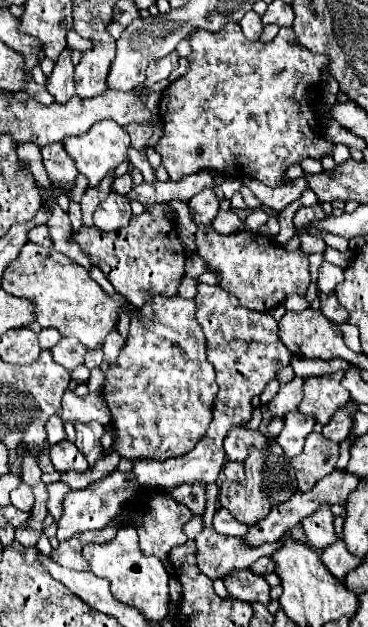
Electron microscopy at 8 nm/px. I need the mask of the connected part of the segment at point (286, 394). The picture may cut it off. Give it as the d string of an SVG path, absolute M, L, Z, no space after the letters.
M294 377L288 385L282 385L278 395L266 405L268 413L272 417L284 417L286 413L296 411L298 403L302 399L302 383L304 383L302 377Z

